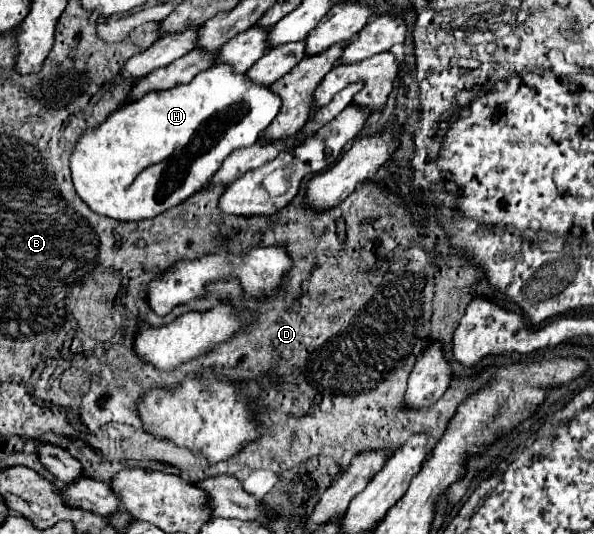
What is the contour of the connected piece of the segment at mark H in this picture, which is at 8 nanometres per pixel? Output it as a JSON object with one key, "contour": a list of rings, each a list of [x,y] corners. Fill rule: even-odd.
{"contour":[[[216,63],[204,73],[198,73],[190,83],[180,83],[170,89],[150,91],[134,103],[126,103],[110,113],[98,127],[86,129],[70,155],[70,171],[78,197],[98,215],[116,221],[142,221],[176,207],[208,185],[222,161],[236,147],[250,147],[258,135],[274,121],[280,109],[280,99],[270,87],[254,83],[246,73],[236,73],[228,63]]]}

